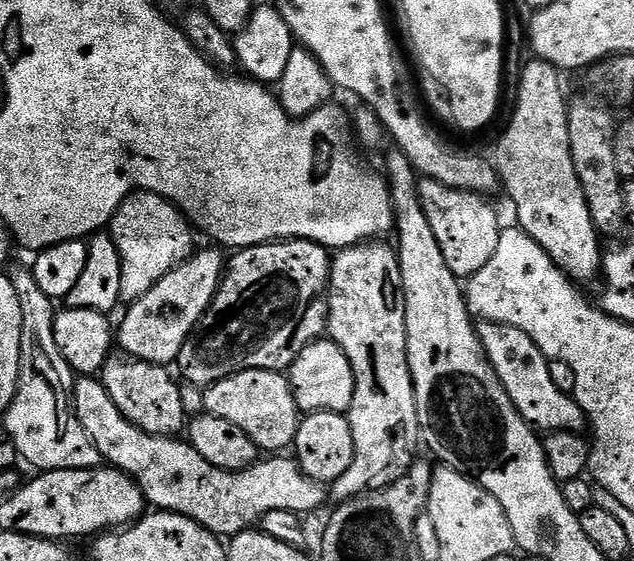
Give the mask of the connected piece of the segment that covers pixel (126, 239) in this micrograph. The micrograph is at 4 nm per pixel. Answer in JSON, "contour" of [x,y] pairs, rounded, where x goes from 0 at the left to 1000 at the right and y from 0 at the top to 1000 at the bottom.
{"contour":[[[222,339],[207,346],[185,371],[172,398],[172,415],[191,449],[191,533],[196,540],[213,538],[248,499],[295,465],[311,433],[301,419],[304,403],[274,360],[265,360],[251,346]]]}

